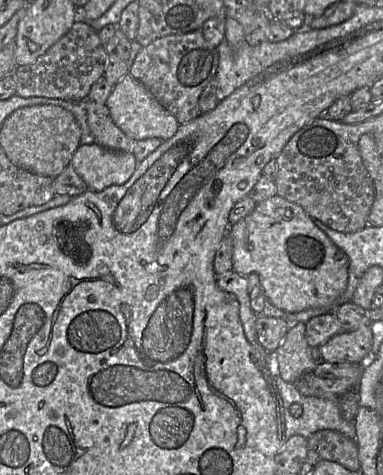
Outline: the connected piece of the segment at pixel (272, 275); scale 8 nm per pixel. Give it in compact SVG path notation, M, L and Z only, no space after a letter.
M276 195L256 204L254 210L228 227L227 234L232 241L232 270L240 275L248 276L256 273L259 277L260 284L263 288L266 300L275 307L283 310L285 313L296 313L311 308L335 308L337 301L344 292L348 282L348 258L346 254L340 250L329 237L322 232L314 223L314 220L298 205L287 201L286 199Z

